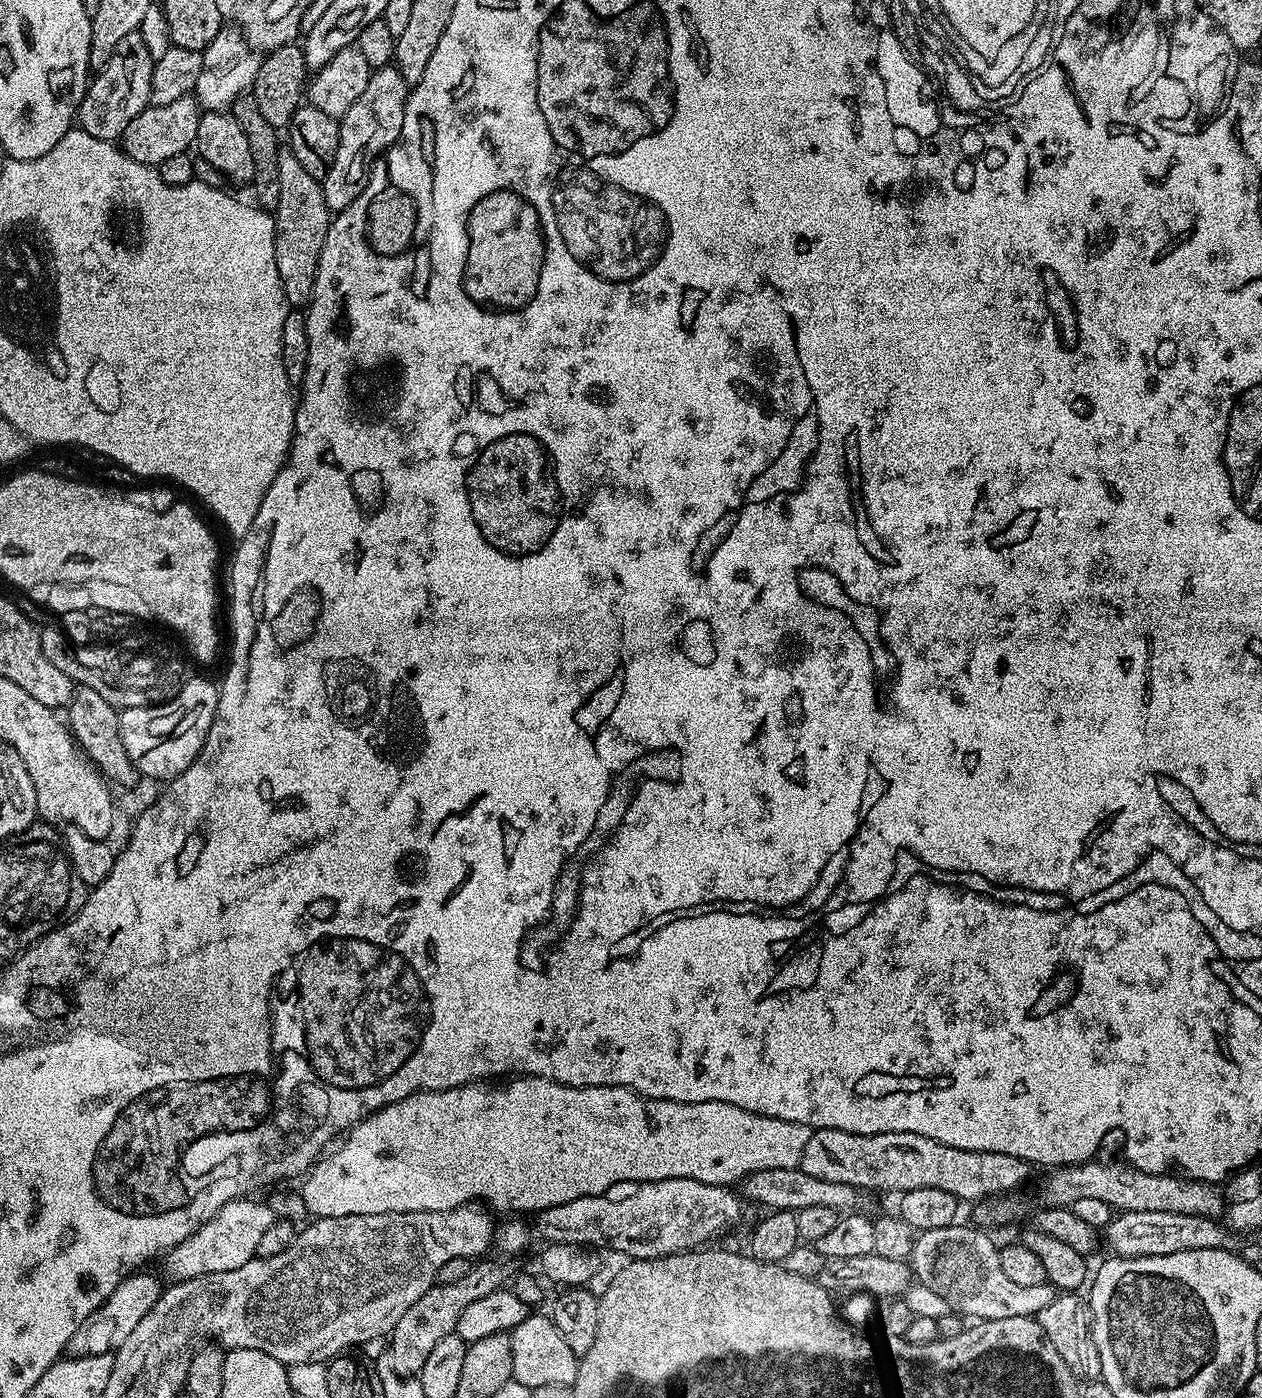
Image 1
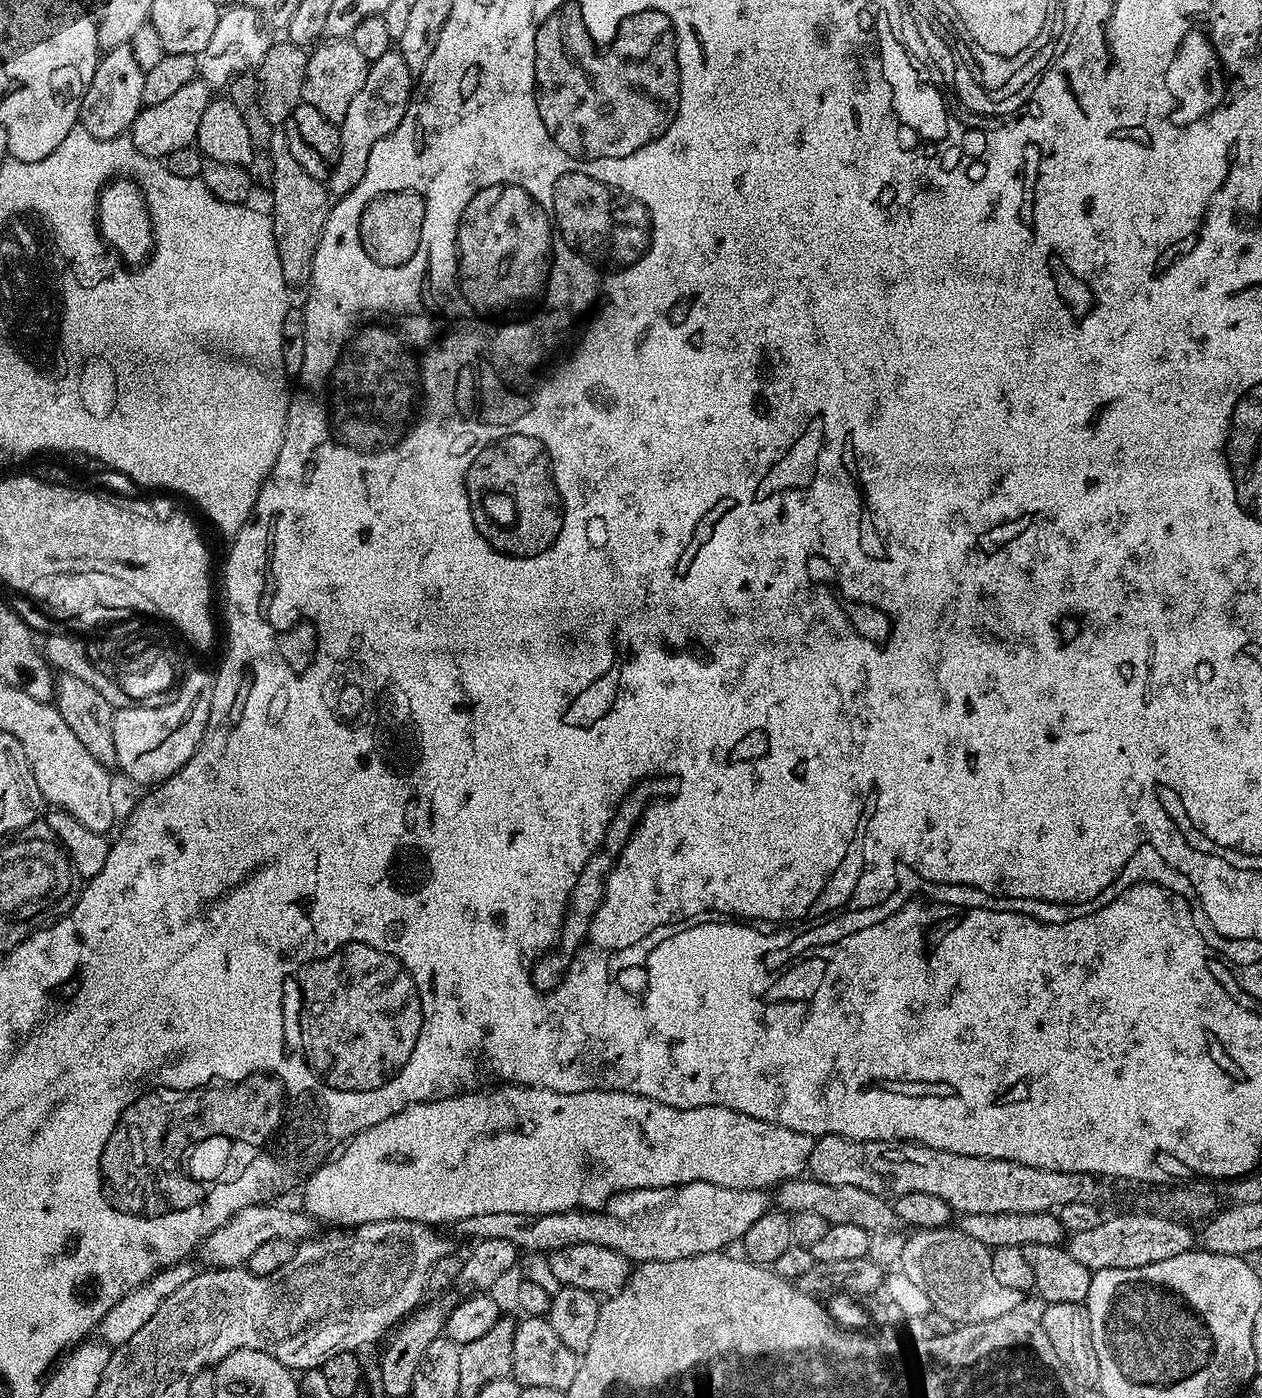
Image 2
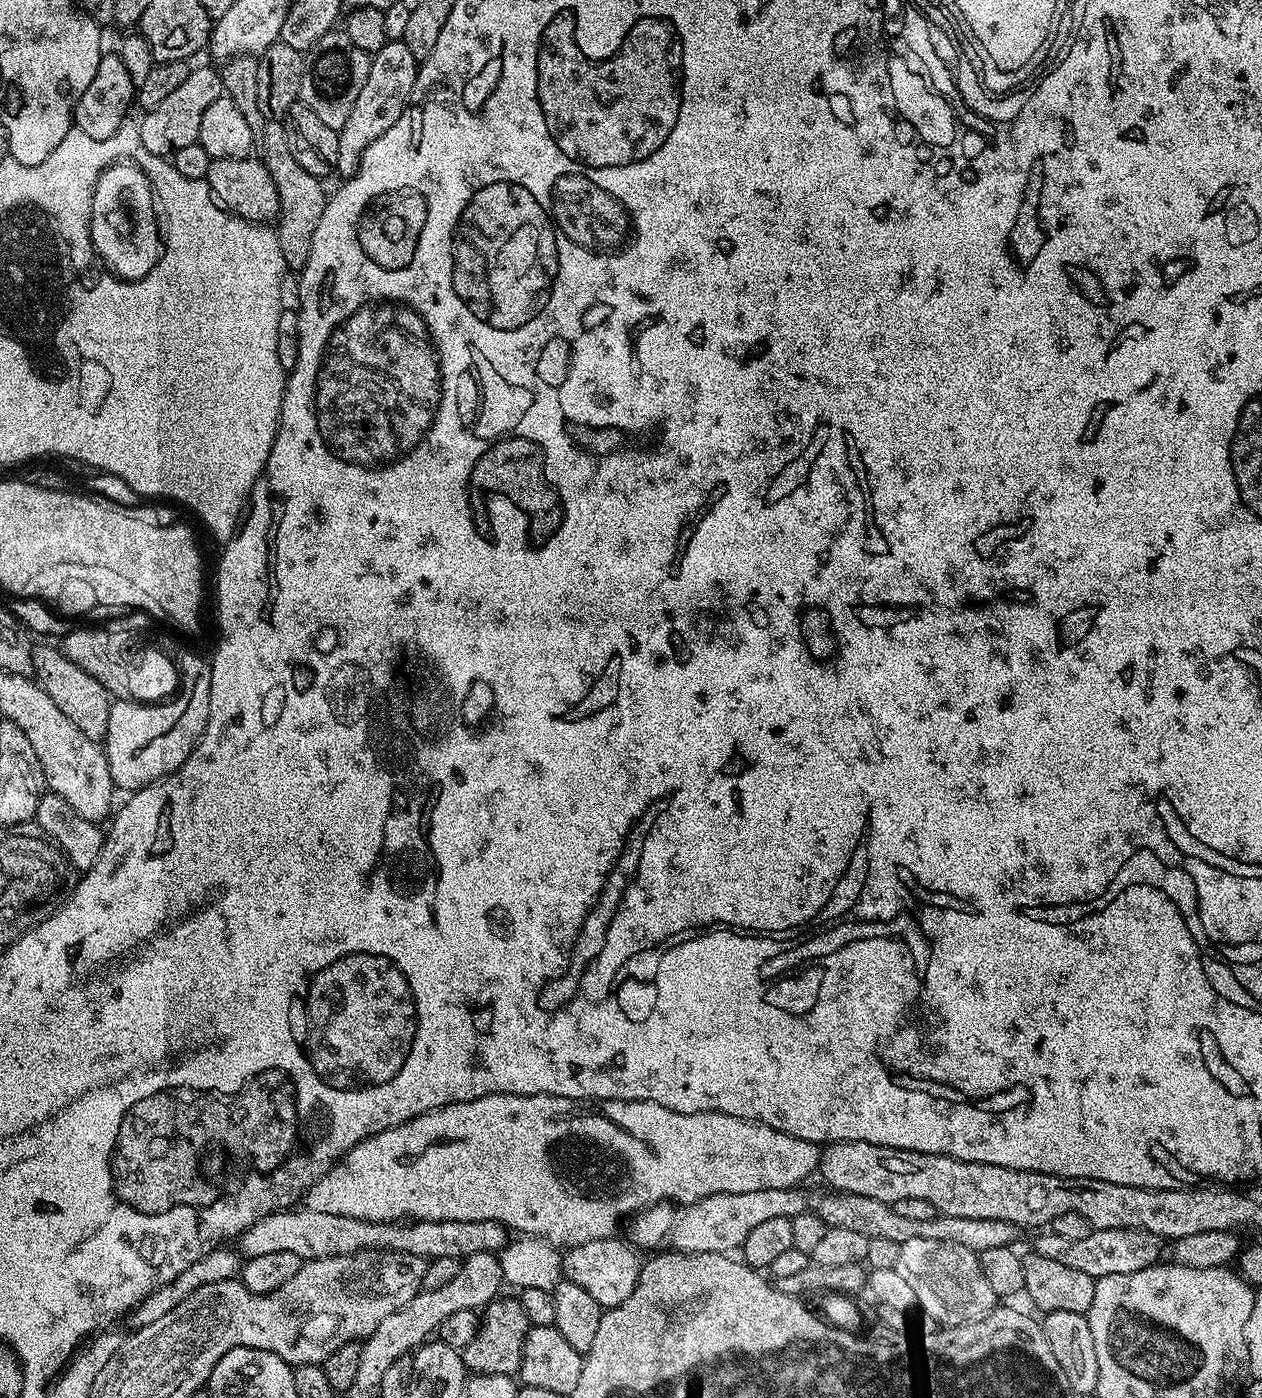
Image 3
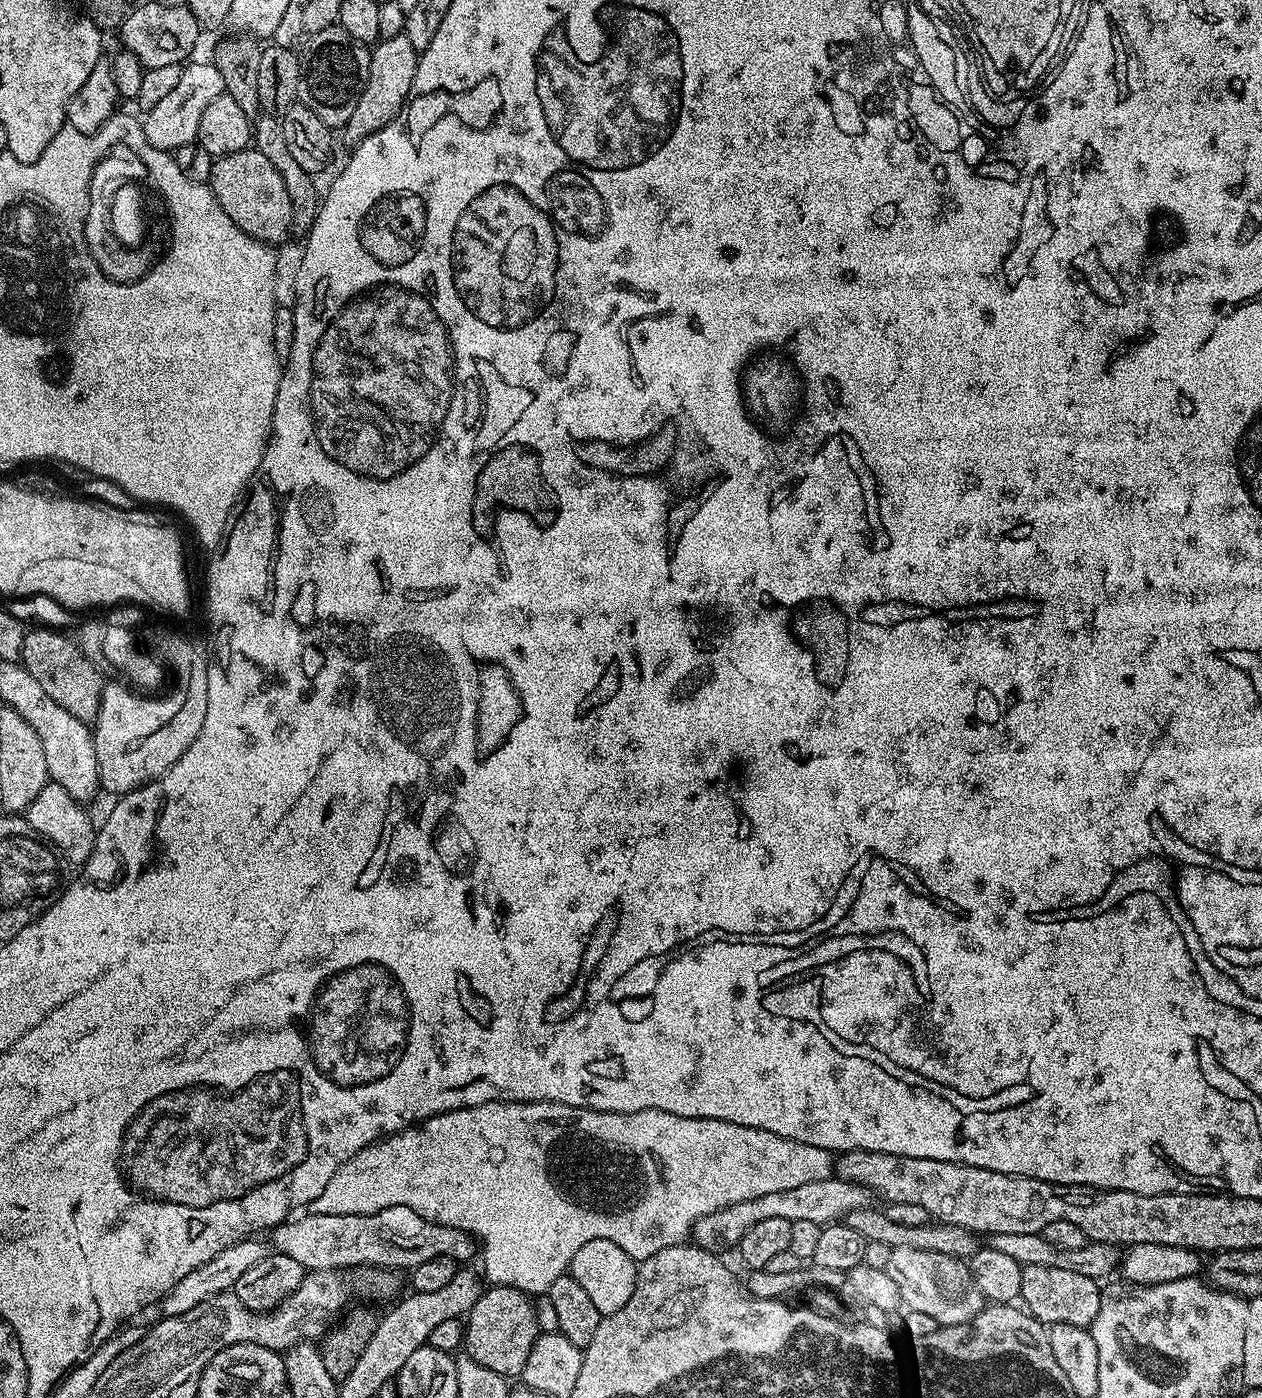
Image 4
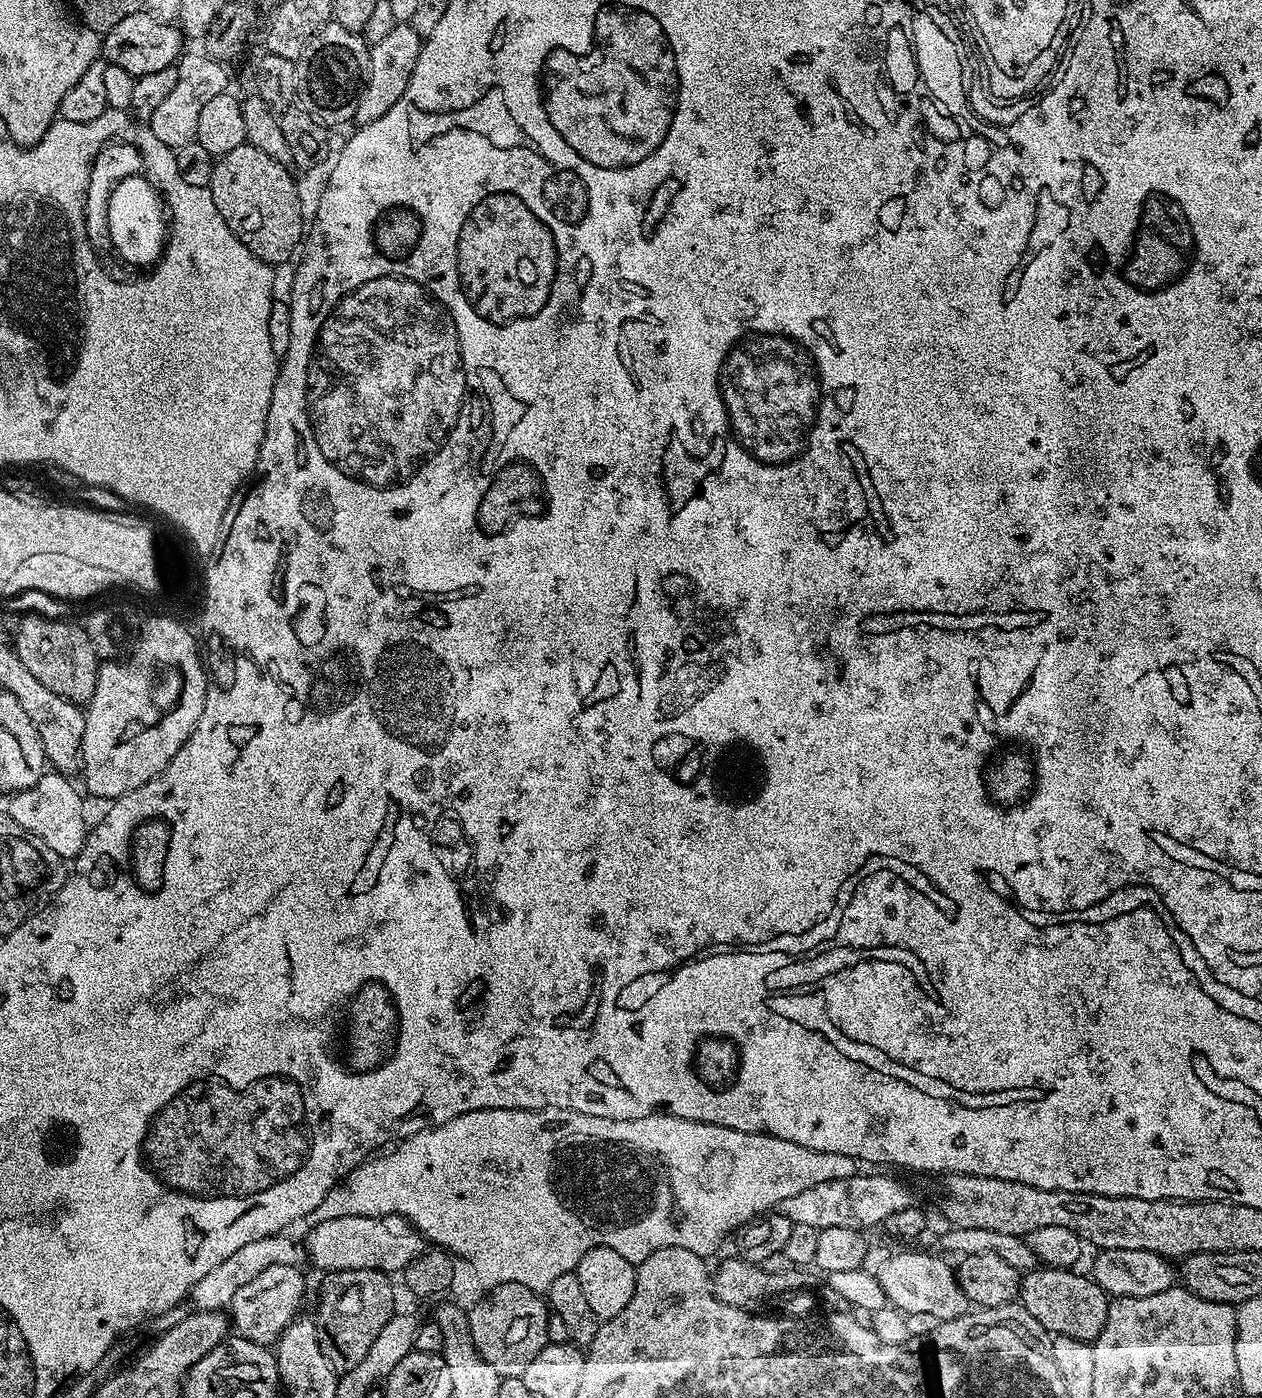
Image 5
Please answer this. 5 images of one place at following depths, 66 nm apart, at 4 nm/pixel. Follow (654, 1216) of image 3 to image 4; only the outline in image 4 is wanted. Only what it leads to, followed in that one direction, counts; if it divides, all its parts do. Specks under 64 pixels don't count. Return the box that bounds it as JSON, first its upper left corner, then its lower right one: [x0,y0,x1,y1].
[691,1178,870,1253]

